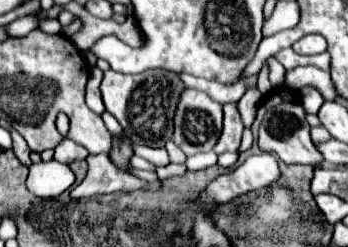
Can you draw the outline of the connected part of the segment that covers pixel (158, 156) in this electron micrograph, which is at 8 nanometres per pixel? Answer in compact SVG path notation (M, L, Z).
M137 147L137 155L145 157L147 161L159 165L169 165L169 155L165 149L153 149L153 147Z

